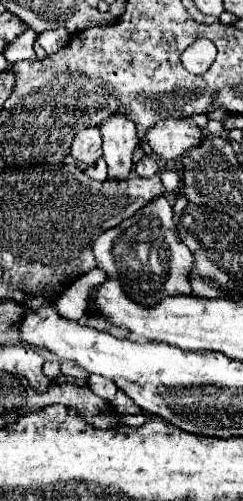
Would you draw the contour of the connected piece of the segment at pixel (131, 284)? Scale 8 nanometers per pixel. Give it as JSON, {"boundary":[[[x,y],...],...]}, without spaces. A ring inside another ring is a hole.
{"boundary":[[[165,196],[155,198],[129,220],[123,220],[119,226],[99,234],[93,244],[93,254],[97,268],[115,278],[123,286],[125,294],[135,298],[141,306],[155,306],[159,298],[167,298],[171,294],[191,294],[193,254],[177,234],[173,210]],[[137,234],[143,234],[143,242],[151,246],[149,260],[145,264],[137,262]]]}

